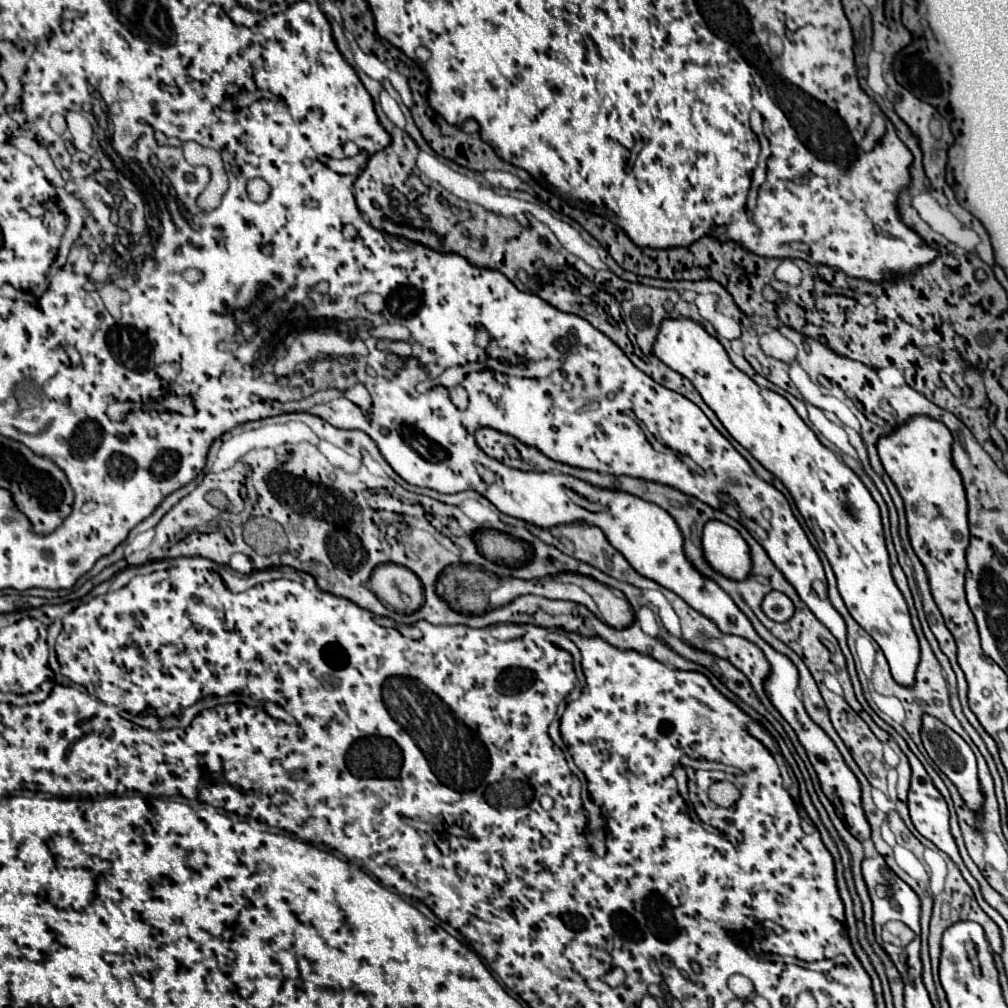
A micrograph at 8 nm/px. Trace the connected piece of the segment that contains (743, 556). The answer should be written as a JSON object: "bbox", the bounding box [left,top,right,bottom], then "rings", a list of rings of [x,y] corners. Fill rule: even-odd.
{"bbox":[703,520,751,580],"rings":[[[711,520],[705,524],[703,538],[703,556],[705,562],[729,580],[747,580],[751,572],[749,546],[737,530],[731,526]]]}

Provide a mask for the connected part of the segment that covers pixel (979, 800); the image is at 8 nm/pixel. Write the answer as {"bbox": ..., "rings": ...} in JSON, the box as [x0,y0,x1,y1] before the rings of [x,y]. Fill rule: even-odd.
{"bbox":[921,724,983,812],"rings":[[[921,724],[921,742],[923,742],[923,748],[929,754],[929,758],[935,762],[935,766],[957,786],[965,804],[971,810],[979,812],[981,804],[983,804],[983,794],[981,794],[979,778],[977,778],[977,762],[975,762],[975,754],[963,742],[963,738],[959,734],[955,734],[953,730],[945,730],[945,724]]]}

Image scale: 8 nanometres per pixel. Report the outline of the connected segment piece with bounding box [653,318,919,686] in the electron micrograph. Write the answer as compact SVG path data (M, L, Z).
M665 318L653 342L653 354L689 379L725 430L791 492L797 510L835 572L837 588L849 614L879 644L895 682L913 684L919 664L919 642L907 604L891 576L879 506L857 474L819 442L783 396L759 388L747 374L737 370L721 342L699 322Z

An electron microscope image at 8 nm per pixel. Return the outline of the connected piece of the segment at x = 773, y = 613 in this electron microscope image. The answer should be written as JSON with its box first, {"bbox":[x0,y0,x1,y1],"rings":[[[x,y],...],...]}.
{"bbox":[761,590,795,622],"rings":[[[773,590],[773,592],[765,594],[765,598],[761,602],[761,610],[765,612],[767,618],[771,618],[775,622],[785,622],[793,616],[795,608],[793,608],[793,602],[785,594]]]}

